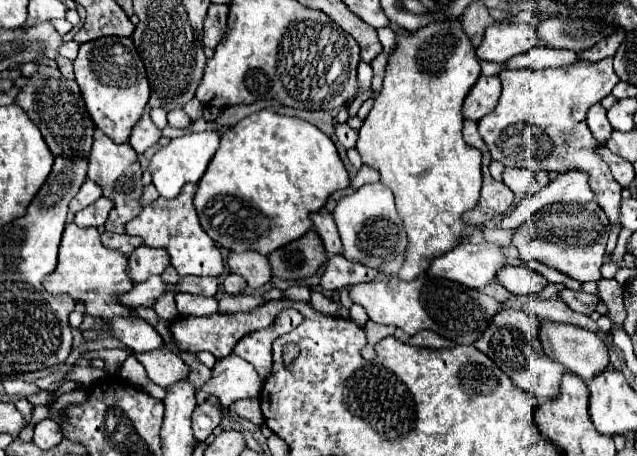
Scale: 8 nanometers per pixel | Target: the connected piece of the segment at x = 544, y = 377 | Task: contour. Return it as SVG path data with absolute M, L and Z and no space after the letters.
M519 309L499 311L475 347L483 351L513 381L515 387L531 393L539 403L559 397L561 377L567 369L563 369L563 365L557 361L549 361L549 357L543 353L539 341L539 319L535 315L527 315Z

